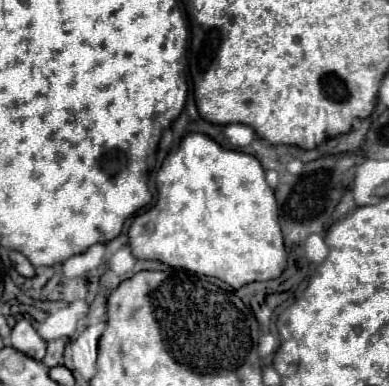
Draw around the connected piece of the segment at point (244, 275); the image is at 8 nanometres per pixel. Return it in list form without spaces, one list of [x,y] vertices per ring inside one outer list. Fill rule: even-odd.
[[[187,134],[177,150],[169,152],[157,176],[157,204],[139,214],[129,228],[129,246],[137,260],[159,260],[203,276],[215,276],[233,288],[249,282],[279,278],[287,266],[287,252],[279,228],[279,212],[273,188],[265,182],[261,162],[245,152],[227,150],[205,134]]]

